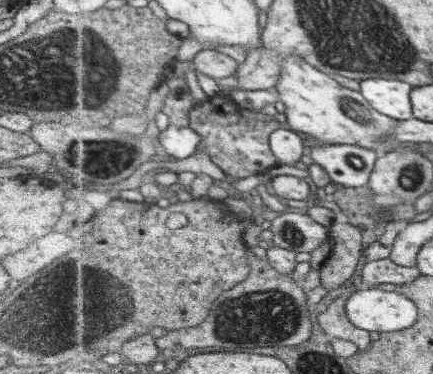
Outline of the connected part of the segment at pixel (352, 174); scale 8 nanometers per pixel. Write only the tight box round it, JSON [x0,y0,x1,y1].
[310,144,380,190]

